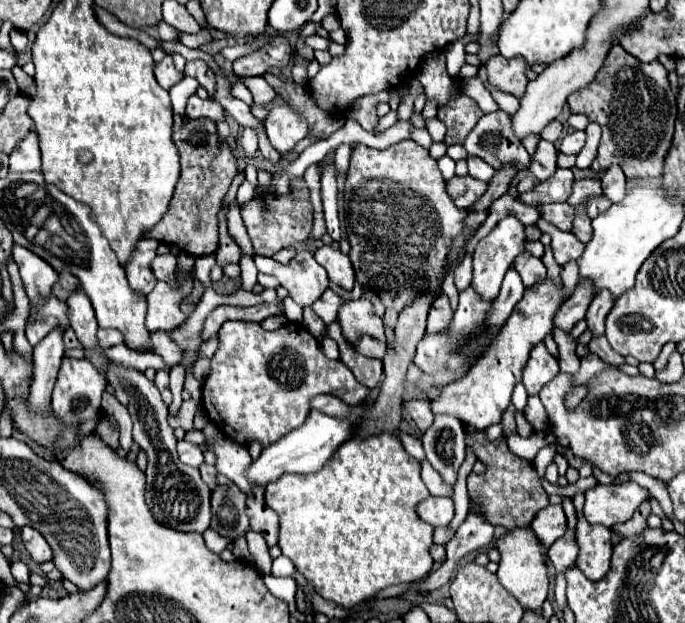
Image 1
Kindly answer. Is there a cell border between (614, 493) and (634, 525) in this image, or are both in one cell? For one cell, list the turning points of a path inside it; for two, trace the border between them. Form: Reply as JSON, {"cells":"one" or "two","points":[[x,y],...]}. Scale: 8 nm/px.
{"cells":"two","points":[[612,528],[619,522],[629,520],[635,513],[635,510],[643,502],[649,500]]}

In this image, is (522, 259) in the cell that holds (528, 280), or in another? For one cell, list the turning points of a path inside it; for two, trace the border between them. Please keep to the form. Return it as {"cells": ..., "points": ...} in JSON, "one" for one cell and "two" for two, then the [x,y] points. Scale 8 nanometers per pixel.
{"cells":"one","points":[[527,276]]}

